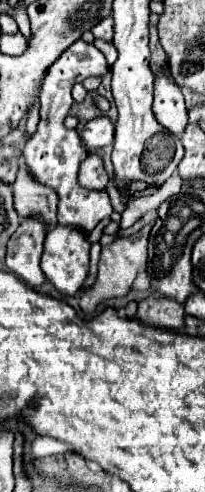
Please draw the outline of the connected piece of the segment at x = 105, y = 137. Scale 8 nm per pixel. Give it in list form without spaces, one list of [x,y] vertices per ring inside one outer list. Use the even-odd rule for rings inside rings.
[[[99,115],[93,121],[89,121],[81,133],[81,141],[87,151],[105,147],[113,143],[113,121],[107,115]]]

